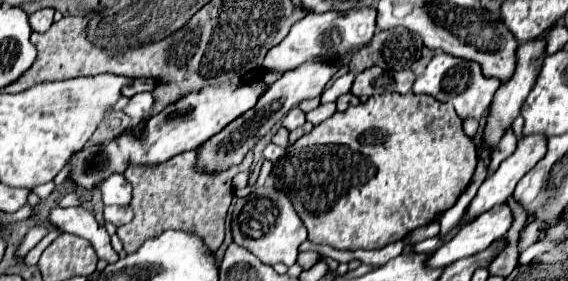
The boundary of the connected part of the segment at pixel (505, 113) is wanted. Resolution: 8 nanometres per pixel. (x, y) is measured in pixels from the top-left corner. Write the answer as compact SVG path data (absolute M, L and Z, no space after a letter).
M542 34L540 38L536 40L528 40L524 44L520 44L516 48L516 70L512 74L512 78L508 78L508 84L500 84L500 88L496 90L496 96L492 98L492 104L490 104L490 112L488 112L488 118L486 118L486 124L484 124L484 134L482 134L482 144L476 146L476 154L478 154L478 160L484 162L486 170L490 166L490 156L494 152L494 148L498 146L498 142L502 140L502 136L506 134L506 130L512 128L512 122L516 120L516 116L520 114L520 106L524 104L524 98L530 94L534 82L536 82L536 74L540 74L540 66L542 66L542 60L546 56L546 34Z

